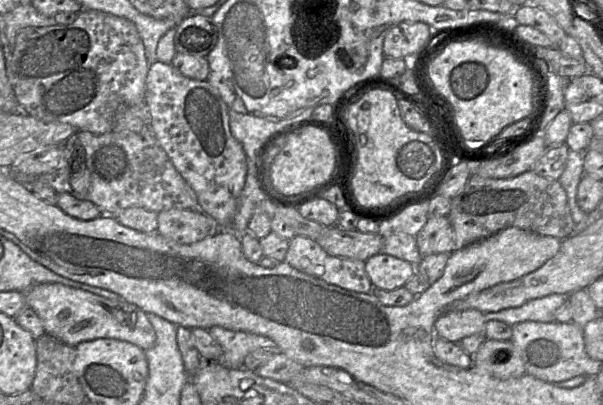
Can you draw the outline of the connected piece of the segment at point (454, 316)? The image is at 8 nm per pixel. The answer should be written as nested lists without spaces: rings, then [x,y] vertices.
[[[476,309],[446,310],[434,323],[437,336],[451,342],[460,342],[470,335],[484,333],[485,327],[485,314]]]

